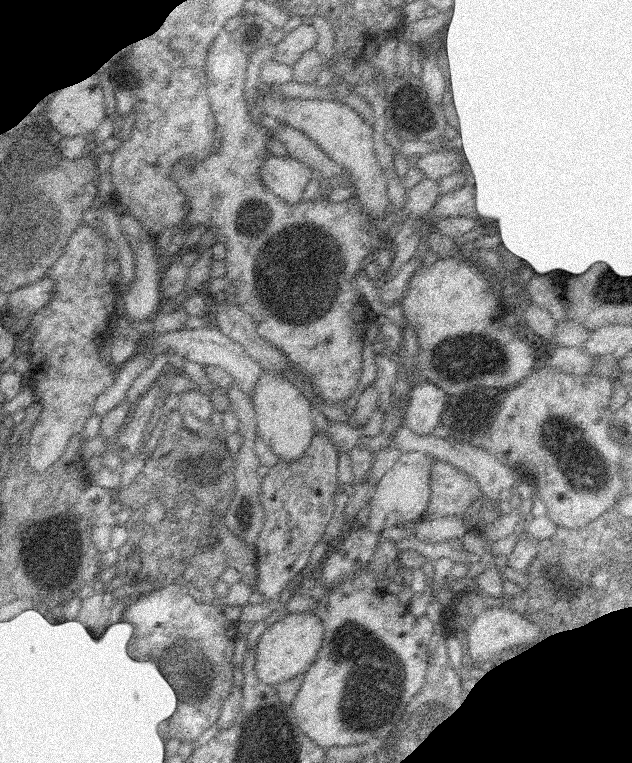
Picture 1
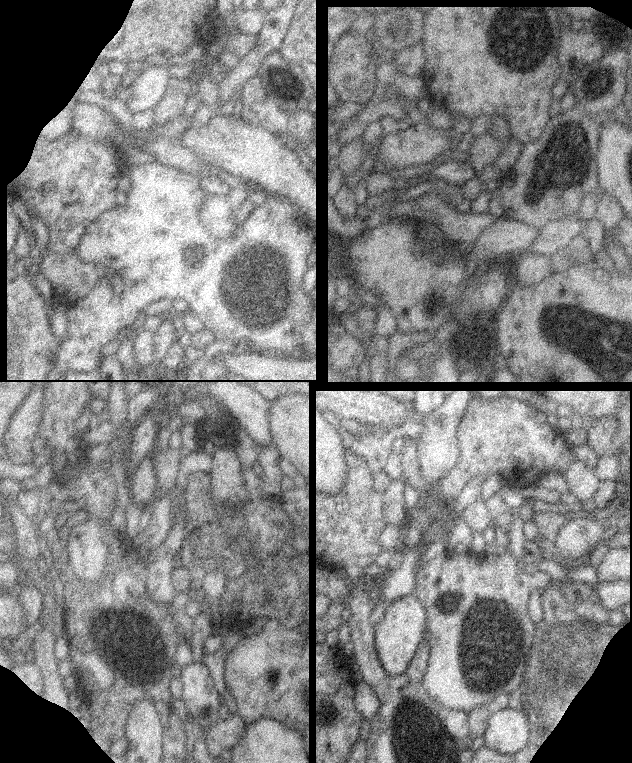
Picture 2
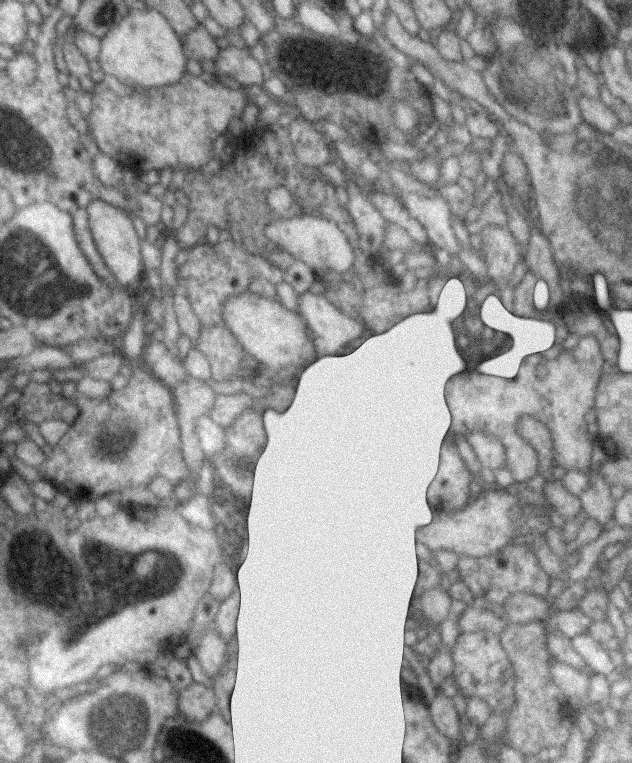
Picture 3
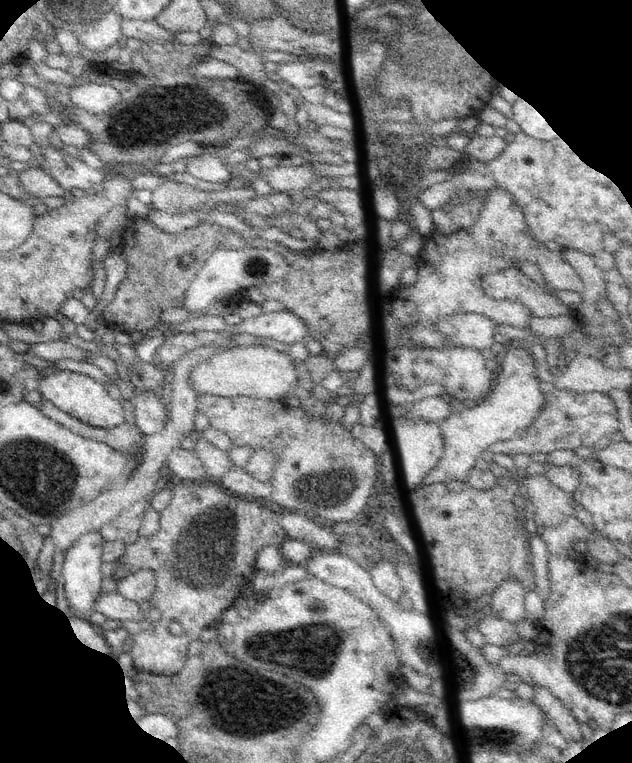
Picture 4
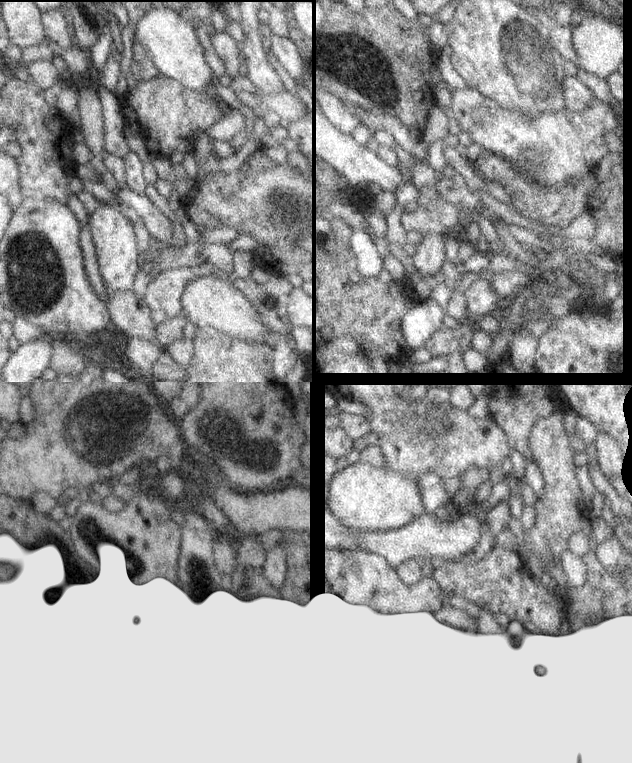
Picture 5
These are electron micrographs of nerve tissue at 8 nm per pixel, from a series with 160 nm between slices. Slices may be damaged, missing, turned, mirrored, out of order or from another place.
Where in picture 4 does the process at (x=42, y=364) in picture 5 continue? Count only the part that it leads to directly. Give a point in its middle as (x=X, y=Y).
(x=82, y=573)

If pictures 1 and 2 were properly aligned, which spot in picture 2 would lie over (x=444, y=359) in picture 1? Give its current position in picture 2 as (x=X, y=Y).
(x=433, y=312)

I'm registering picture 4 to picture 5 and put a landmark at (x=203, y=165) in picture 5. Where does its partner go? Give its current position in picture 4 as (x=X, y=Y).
(x=104, y=280)

